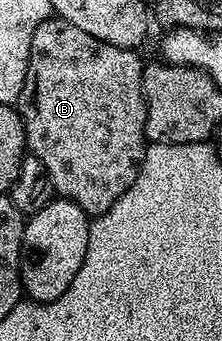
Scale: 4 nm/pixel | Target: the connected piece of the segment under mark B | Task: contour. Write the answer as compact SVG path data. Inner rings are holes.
M49 18L45 22L41 22L41 26L37 26L37 30L33 30L33 42L31 43L25 82L17 101L19 117L23 120L23 133L27 135L27 147L30 155L41 158L41 162L45 162L45 170L49 170L52 189L62 199L77 202L77 206L81 206L81 210L85 210L88 217L91 218L107 212L113 206L113 202L117 202L117 198L121 198L121 194L125 194L125 190L129 186L133 186L149 143L143 132L145 121L147 121L147 99L143 96L145 60L142 60L138 54L139 52L134 48L122 48L110 45L109 42L99 41L91 34L81 30L80 27L73 26L72 22L60 18Z

